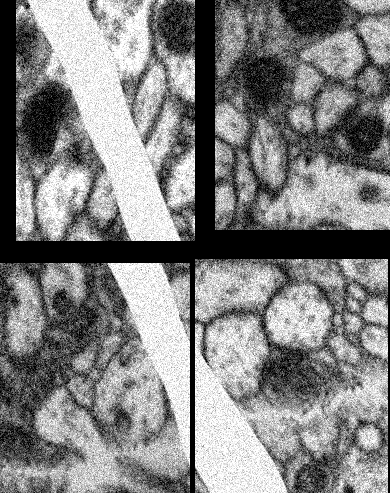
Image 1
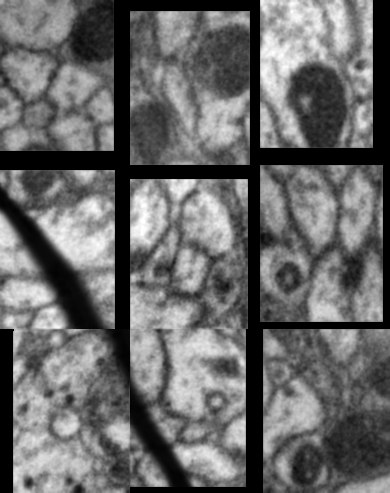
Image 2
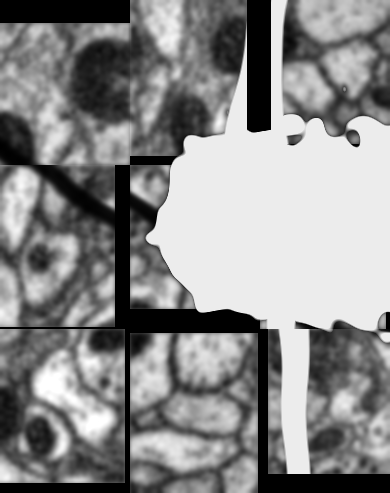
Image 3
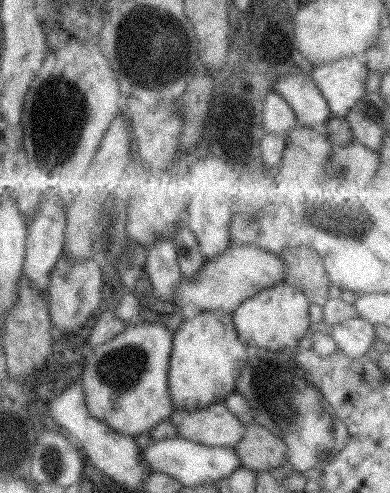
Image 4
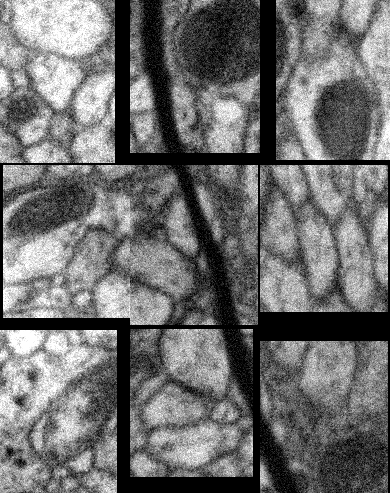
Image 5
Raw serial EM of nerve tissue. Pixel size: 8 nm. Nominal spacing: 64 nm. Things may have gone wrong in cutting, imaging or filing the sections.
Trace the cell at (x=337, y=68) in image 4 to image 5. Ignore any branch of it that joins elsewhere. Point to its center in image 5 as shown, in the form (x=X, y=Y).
(x=54, y=79)

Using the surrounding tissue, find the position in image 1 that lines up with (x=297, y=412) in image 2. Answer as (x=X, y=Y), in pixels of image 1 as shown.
(x=65, y=427)

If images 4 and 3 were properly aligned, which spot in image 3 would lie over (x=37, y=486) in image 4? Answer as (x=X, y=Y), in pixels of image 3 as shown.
(x=22, y=465)

